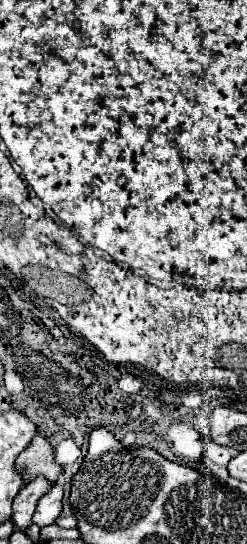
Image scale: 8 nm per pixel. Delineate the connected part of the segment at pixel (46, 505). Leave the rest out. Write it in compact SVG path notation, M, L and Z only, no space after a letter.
M56 483L40 501L34 513L34 523L38 527L52 525L56 517L62 513L62 485Z

